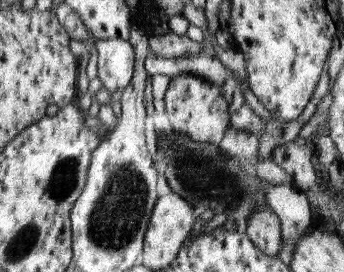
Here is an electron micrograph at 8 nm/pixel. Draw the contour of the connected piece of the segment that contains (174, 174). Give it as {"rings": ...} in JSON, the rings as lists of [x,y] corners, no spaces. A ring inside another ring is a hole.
{"rings":[[[157,131],[158,148],[156,152],[163,155],[166,159],[166,178],[172,190],[181,196],[186,202],[192,202],[192,206],[197,208],[197,214],[200,216],[205,210],[213,210],[215,214],[228,214],[229,219],[235,219],[236,231],[244,233],[246,231],[246,222],[250,213],[258,209],[267,209],[269,206],[265,196],[265,186],[272,185],[265,183],[260,179],[254,170],[240,169],[241,162],[239,159],[232,159],[232,156],[223,154],[219,149],[219,145],[210,144],[209,142],[192,142],[191,138],[187,138],[188,134],[180,134],[173,132],[168,134],[168,131]]]}

